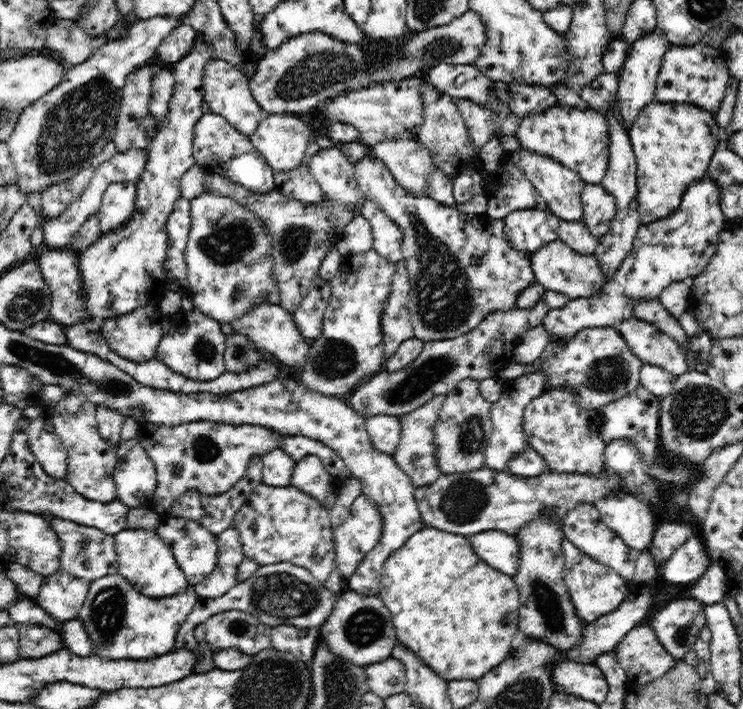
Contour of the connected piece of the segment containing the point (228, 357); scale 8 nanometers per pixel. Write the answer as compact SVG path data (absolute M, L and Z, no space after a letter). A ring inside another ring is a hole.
M236 332L226 335L224 360L227 371L234 374L246 372L252 366L258 366L266 356L246 335Z

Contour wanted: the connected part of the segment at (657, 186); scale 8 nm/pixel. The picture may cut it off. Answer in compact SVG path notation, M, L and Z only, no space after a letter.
M655 101L640 110L628 132L638 165L636 201L641 224L665 220L680 207L684 190L707 175L712 156L723 138L723 130L714 114L686 102Z

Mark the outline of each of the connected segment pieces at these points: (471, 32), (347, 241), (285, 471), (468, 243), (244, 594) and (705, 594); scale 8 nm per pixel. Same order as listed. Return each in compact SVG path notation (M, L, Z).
M468 9L462 16L454 18L444 26L437 26L422 32L409 32L397 41L394 48L368 47L363 42L359 44L345 44L335 36L323 32L300 34L278 48L269 50L263 57L256 60L257 71L249 78L251 95L264 112L268 114L299 114L315 111L327 99L336 97L344 92L364 89L372 84L386 84L389 82L404 81L405 78L418 77L424 74L427 67L442 63L453 65L474 65L476 58L486 42L486 25L478 13Z
M359 215L348 222L342 229L336 246L342 257L372 250L373 230L368 220Z
M281 448L264 454L261 482L270 486L290 486L295 460Z
M370 148L367 156L355 164L355 178L365 198L376 203L403 232L402 252L411 288L408 307L416 338L430 342L469 333L488 314L516 309L515 300L519 292L528 286L538 284L532 273L529 254L514 249L508 242L503 219L485 217L471 221L464 212L457 210L455 205L447 206L428 196L412 197L412 194L406 192L398 181L394 181L394 175L386 163L374 157Z
M290 563L260 565L252 577L244 582L239 582L226 594L213 599L197 597L194 609L188 614L186 622L178 630L176 651L184 649L192 653L199 652L199 642L194 637L196 626L206 623L214 614L226 612L226 610L241 610L247 614L252 614L260 620L260 623L272 628L281 625L300 629L321 628L332 613L337 597L336 593L322 586L322 583L305 568Z
M711 564L704 574L689 585L692 598L706 605L722 603L727 594L727 575L720 565Z

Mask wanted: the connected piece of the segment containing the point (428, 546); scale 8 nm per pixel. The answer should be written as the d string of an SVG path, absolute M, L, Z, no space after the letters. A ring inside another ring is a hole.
M422 527L417 533L412 534L410 538L398 549L393 552L382 567L382 578L378 594L381 601L385 603L386 608L392 612L392 622L398 634L398 643L406 646L408 650L414 652L416 657L422 660L430 669L434 670L440 678L446 682L454 680L472 680L478 681L485 674L499 666L513 652L511 642L518 630L518 612L517 608L521 605L519 601L519 592L513 577L502 574L499 570L487 565L475 552L467 537L443 530L430 527Z

